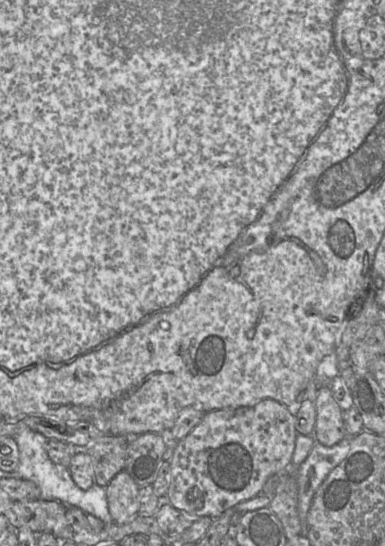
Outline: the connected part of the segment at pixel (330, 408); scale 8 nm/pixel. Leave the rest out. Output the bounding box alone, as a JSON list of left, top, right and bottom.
[313,387,347,447]

